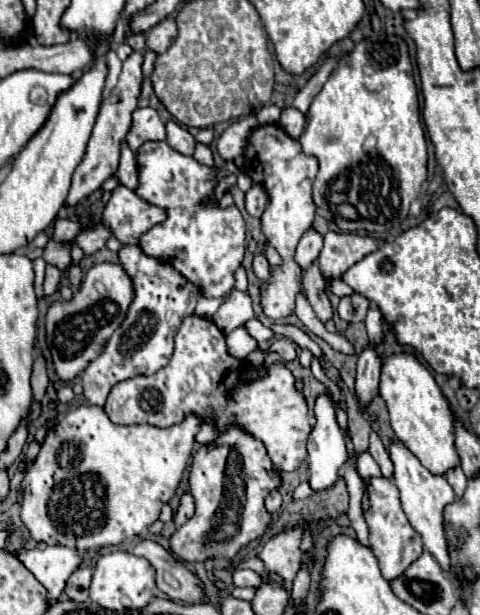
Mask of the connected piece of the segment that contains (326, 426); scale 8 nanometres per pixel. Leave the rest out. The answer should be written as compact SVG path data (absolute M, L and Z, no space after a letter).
M321 395L315 403L315 417L317 417L317 425L313 427L309 441L307 441L307 463L309 463L309 485L313 491L325 491L329 487L333 487L339 481L339 469L347 463L347 447L345 447L345 437L335 421L335 407L331 403L329 395Z

